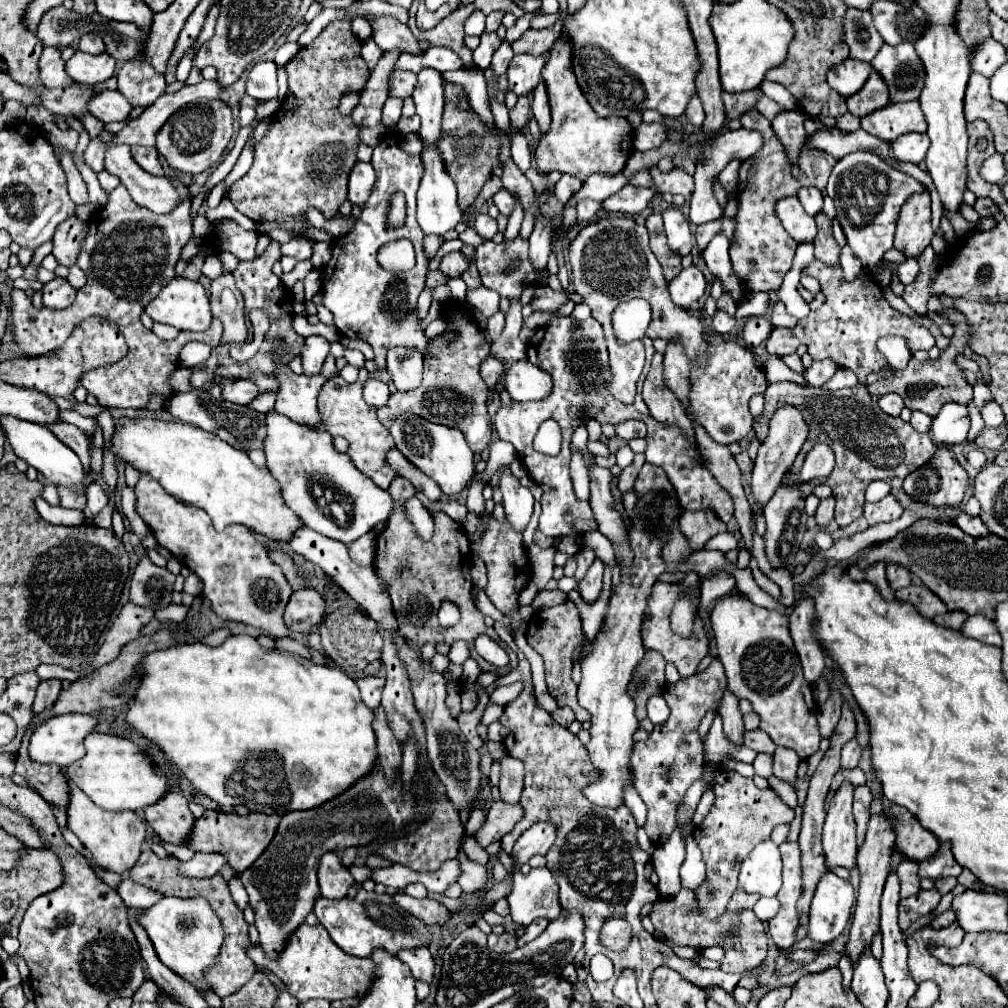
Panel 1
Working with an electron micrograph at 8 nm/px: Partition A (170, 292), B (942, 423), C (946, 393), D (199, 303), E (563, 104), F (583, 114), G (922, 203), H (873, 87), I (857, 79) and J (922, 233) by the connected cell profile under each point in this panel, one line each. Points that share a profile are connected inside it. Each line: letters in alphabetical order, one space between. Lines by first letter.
A D
B
C
E F
G J
H
I

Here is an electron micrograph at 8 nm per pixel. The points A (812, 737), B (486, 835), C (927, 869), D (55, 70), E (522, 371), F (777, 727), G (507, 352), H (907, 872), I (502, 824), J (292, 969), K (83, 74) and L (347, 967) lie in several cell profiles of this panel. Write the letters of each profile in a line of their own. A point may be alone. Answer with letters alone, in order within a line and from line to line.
A F
B I
C
D
E
G
H
J L
K

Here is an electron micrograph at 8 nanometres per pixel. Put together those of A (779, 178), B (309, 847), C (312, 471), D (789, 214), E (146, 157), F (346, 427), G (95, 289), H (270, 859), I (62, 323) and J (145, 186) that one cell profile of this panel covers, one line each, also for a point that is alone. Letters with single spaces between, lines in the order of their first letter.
A
B H
C
D
E
F
G I
J

